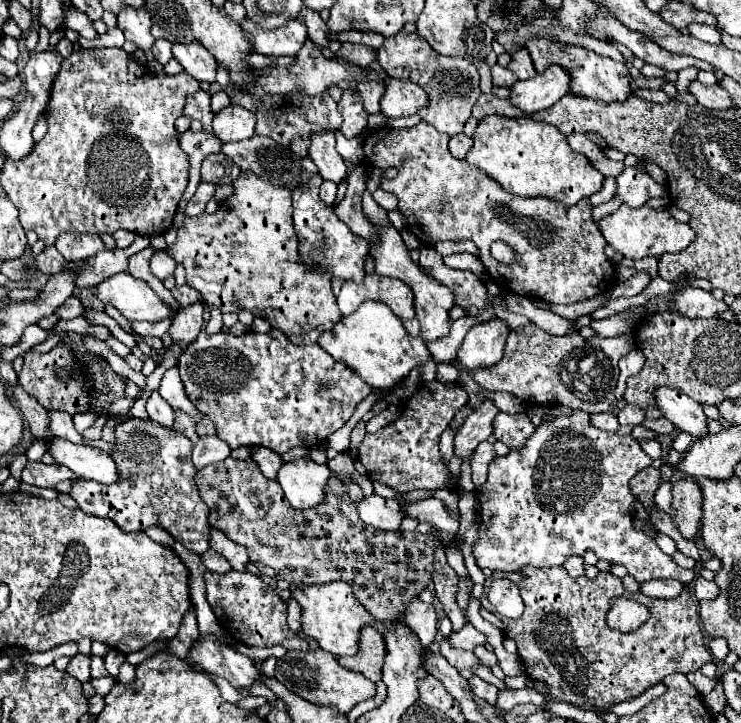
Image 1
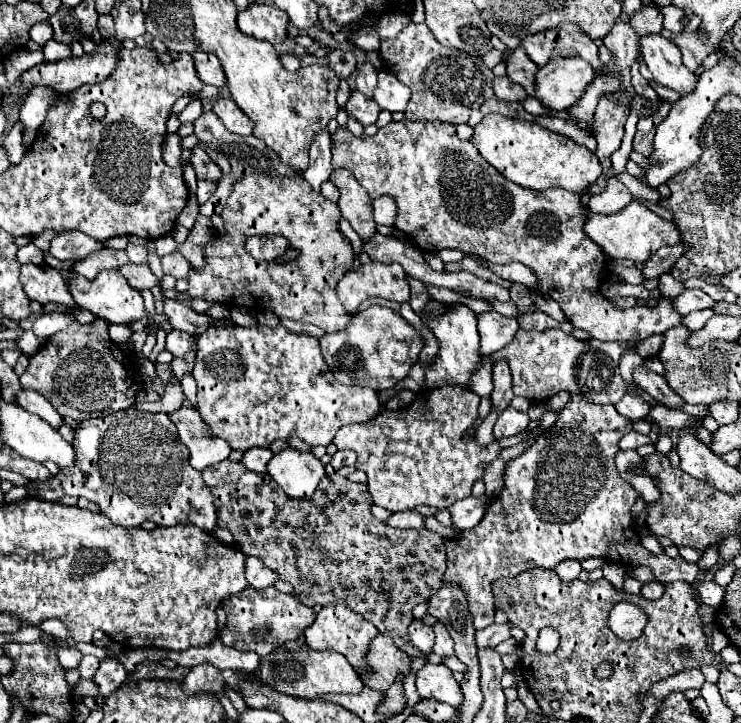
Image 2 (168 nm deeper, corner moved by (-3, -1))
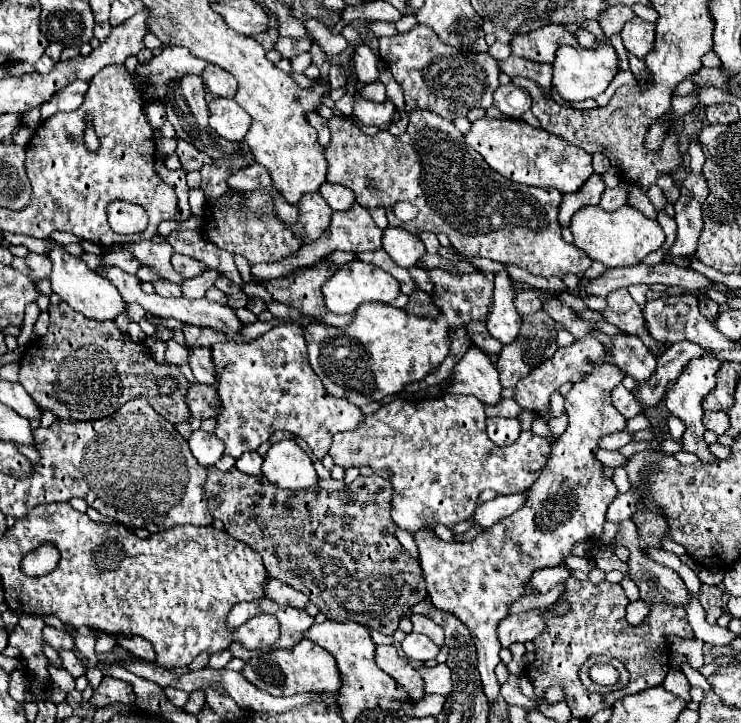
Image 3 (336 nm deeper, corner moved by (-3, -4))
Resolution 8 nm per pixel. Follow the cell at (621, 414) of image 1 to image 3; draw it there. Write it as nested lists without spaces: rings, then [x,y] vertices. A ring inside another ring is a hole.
[[[617,385],[611,393],[611,401],[613,401],[613,407],[627,419],[635,417],[637,413],[641,413],[641,405],[635,401],[635,397],[631,395],[629,389],[625,389],[623,385]]]

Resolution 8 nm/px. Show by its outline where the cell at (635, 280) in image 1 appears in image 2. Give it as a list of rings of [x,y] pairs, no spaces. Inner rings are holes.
[[[681,242],[681,244],[675,244],[675,246],[663,246],[659,248],[645,264],[643,264],[643,278],[651,280],[651,278],[659,278],[661,274],[669,272],[671,266],[677,262],[677,258],[687,250],[687,246]]]

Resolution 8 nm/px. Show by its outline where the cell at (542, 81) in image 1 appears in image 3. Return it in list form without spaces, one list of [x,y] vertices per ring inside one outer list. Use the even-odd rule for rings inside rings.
[[[595,39],[595,45],[591,49],[585,47],[561,47],[557,51],[557,57],[553,61],[553,85],[557,87],[559,95],[565,101],[585,101],[595,99],[601,95],[613,77],[619,71],[619,55],[609,39],[599,41]]]

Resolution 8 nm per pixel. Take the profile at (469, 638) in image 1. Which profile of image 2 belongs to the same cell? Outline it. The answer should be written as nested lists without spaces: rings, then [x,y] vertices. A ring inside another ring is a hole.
[[[491,624],[491,626],[487,626],[485,630],[477,630],[477,632],[475,632],[475,644],[477,644],[479,650],[481,650],[481,648],[493,648],[493,646],[497,646],[499,642],[511,638],[511,632],[509,632],[509,630],[511,630],[509,624],[501,624],[501,626]]]

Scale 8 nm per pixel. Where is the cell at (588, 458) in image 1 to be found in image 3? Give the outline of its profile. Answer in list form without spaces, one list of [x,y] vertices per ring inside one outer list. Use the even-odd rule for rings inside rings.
[[[603,361],[585,381],[571,387],[565,397],[569,427],[553,443],[553,455],[547,467],[527,491],[527,503],[517,513],[505,517],[467,543],[445,543],[429,527],[413,535],[419,547],[431,603],[469,627],[477,647],[477,669],[489,701],[495,701],[499,695],[499,683],[493,671],[501,661],[497,625],[509,615],[509,605],[523,595],[523,585],[527,585],[531,573],[561,565],[577,541],[599,543],[605,513],[617,495],[617,487],[603,477],[603,465],[593,453],[599,449],[597,441],[601,435],[625,429],[625,417],[611,405],[611,391],[623,377],[625,375],[615,365]]]

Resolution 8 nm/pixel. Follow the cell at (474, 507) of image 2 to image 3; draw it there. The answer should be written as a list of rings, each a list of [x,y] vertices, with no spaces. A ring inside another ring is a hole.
[[[525,493],[499,495],[499,497],[479,505],[477,511],[473,513],[473,519],[477,521],[479,527],[493,527],[495,521],[501,521],[501,519],[509,517],[511,513],[515,513],[517,509],[521,509],[521,505],[525,505],[525,501],[527,501]]]

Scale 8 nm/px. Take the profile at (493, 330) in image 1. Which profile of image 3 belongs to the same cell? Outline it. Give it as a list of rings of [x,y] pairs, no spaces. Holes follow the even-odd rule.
[[[497,273],[495,275],[493,311],[489,315],[487,329],[503,345],[515,341],[519,327],[521,327],[521,315],[515,309],[517,293],[521,293],[521,289],[513,287],[513,279],[509,277],[509,273]]]

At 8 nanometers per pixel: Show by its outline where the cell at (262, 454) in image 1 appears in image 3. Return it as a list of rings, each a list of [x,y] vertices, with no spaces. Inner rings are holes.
[[[249,451],[249,453],[243,453],[237,461],[235,461],[235,467],[243,473],[251,473],[251,475],[257,475],[261,473],[261,463],[263,463],[263,457],[255,451]]]

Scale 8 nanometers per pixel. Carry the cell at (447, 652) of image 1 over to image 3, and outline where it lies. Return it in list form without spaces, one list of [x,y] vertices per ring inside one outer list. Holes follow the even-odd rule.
[[[409,615],[409,619],[411,619],[411,623],[413,623],[413,631],[415,633],[423,633],[423,635],[427,635],[429,639],[433,639],[439,647],[443,647],[443,629],[435,623],[435,621],[431,621],[429,617],[425,617],[425,615]]]

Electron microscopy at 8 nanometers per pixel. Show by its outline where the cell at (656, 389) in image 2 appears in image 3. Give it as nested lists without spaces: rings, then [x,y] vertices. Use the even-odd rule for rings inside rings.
[[[623,333],[623,335],[611,337],[611,343],[613,343],[613,349],[609,357],[623,373],[635,377],[639,383],[647,381],[653,375],[657,361],[639,337]]]

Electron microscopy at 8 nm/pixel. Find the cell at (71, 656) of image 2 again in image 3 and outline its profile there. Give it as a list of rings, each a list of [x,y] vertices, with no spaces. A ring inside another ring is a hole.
[[[45,627],[43,629],[43,641],[47,645],[51,645],[55,651],[59,649],[73,649],[73,639],[69,633],[55,629],[55,627]]]

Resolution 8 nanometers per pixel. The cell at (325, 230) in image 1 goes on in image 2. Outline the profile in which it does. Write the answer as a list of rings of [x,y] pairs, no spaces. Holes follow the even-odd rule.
[[[327,130],[317,134],[311,150],[309,150],[309,168],[301,174],[313,190],[319,190],[325,180],[329,180],[329,174],[333,172],[331,166],[331,136]]]

